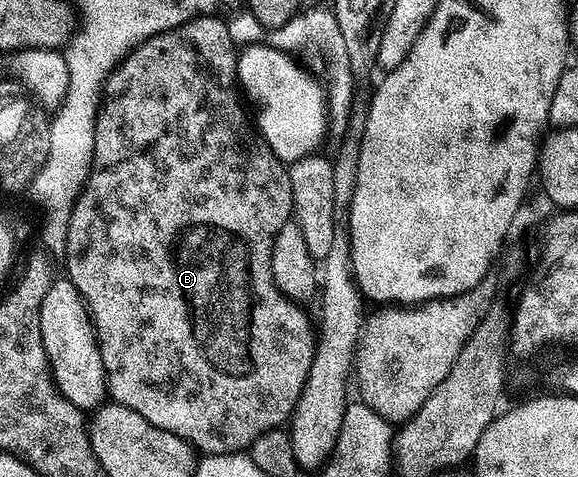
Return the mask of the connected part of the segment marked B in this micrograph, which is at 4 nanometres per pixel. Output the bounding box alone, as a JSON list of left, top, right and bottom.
[64,16,316,455]

